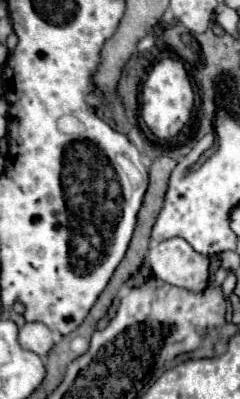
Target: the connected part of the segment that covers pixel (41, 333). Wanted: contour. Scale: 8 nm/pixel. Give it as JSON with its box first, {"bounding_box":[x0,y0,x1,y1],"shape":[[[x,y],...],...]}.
{"bounding_box":[18,322,54,358],"shape":[[[36,322],[24,324],[24,326],[20,328],[18,340],[20,340],[20,346],[22,346],[24,350],[30,350],[30,352],[38,354],[40,358],[46,358],[46,354],[48,354],[48,352],[52,350],[52,346],[54,346],[50,330],[48,330],[44,324],[36,324]]]}

